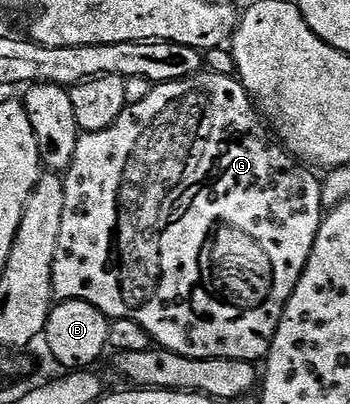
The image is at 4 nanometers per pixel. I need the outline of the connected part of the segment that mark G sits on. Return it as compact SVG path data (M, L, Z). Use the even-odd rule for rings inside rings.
M206 69L190 79L151 86L148 97L127 105L108 129L79 134L72 165L64 173L64 221L60 221L60 241L56 241L52 285L59 300L84 301L103 311L111 321L136 321L163 351L197 359L228 357L262 361L270 352L288 297L292 297L308 265L312 245L316 245L324 218L323 180L317 179L309 166L295 159L271 134L250 94L230 75L217 75Z

